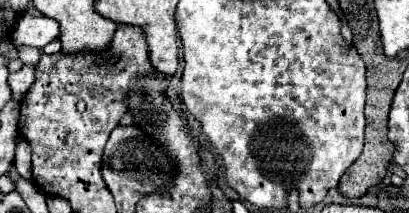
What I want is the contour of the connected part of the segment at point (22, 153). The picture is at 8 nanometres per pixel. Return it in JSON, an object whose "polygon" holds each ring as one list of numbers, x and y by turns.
{"polygon":[[18,138,18,142,16,142,18,146,16,146,16,170,20,172,20,176,22,178,30,178,32,174,32,164,30,164,30,144,26,142,26,140,22,140,22,138]]}

